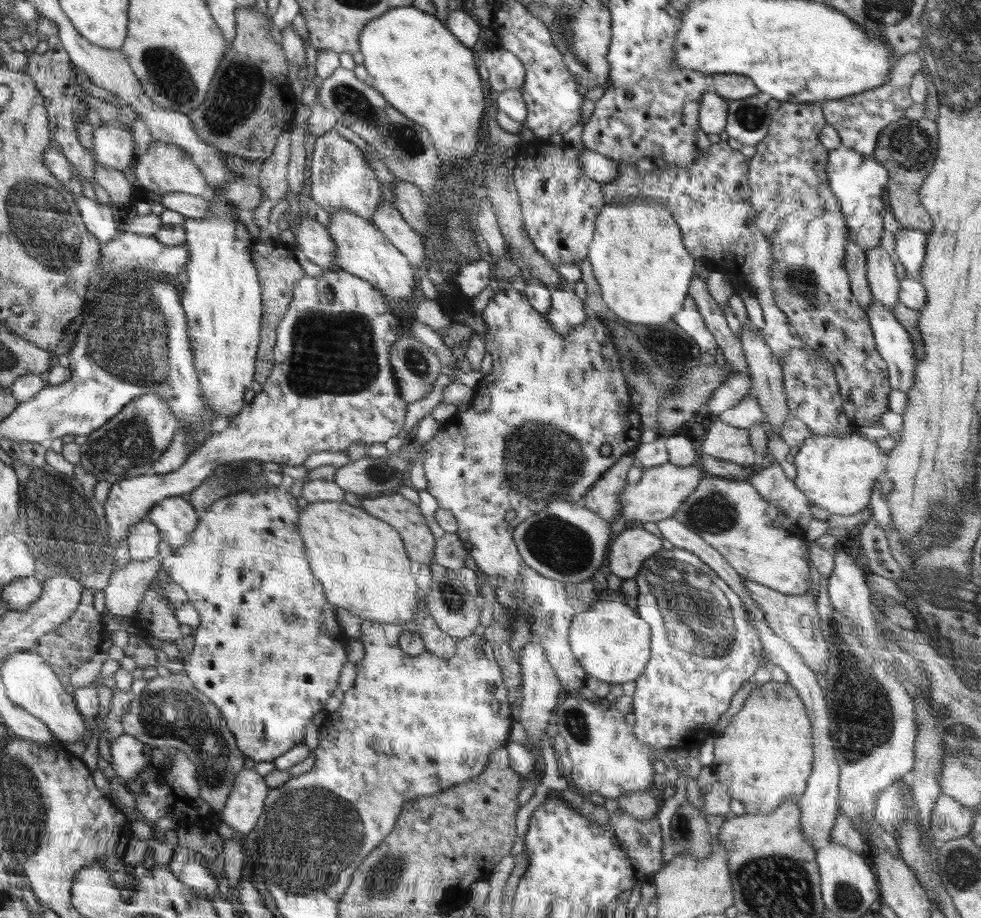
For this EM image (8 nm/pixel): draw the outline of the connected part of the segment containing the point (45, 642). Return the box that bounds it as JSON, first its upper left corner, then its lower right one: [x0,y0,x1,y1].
[34,589,107,677]

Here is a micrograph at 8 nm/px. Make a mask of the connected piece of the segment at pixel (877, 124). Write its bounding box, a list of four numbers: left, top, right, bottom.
[821,53,923,156]

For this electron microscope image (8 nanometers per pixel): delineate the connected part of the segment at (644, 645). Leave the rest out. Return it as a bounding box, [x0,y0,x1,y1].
[570,601,651,684]

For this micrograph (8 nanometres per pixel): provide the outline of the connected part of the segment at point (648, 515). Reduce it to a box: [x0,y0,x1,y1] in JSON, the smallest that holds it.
[611,462,706,540]

